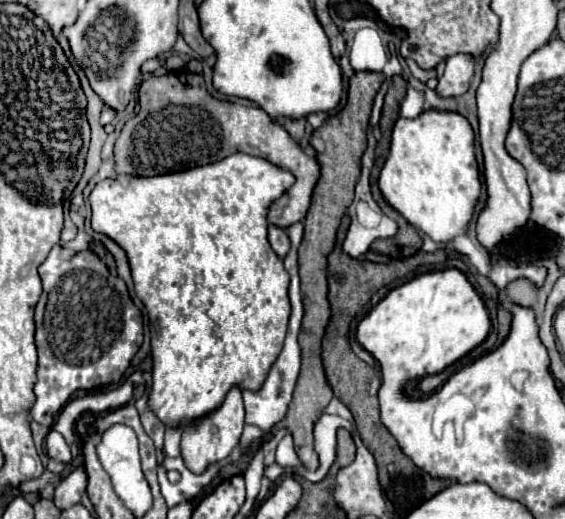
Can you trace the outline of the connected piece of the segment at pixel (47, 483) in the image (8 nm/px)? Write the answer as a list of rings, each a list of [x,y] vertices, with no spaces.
[[[45,471],[39,479],[25,481],[25,483],[19,487],[19,491],[21,491],[21,493],[37,491],[37,493],[41,493],[41,497],[47,497],[47,495],[53,495],[53,489],[57,487],[57,483],[59,483],[59,481],[61,481],[61,479],[59,479],[55,473]]]

